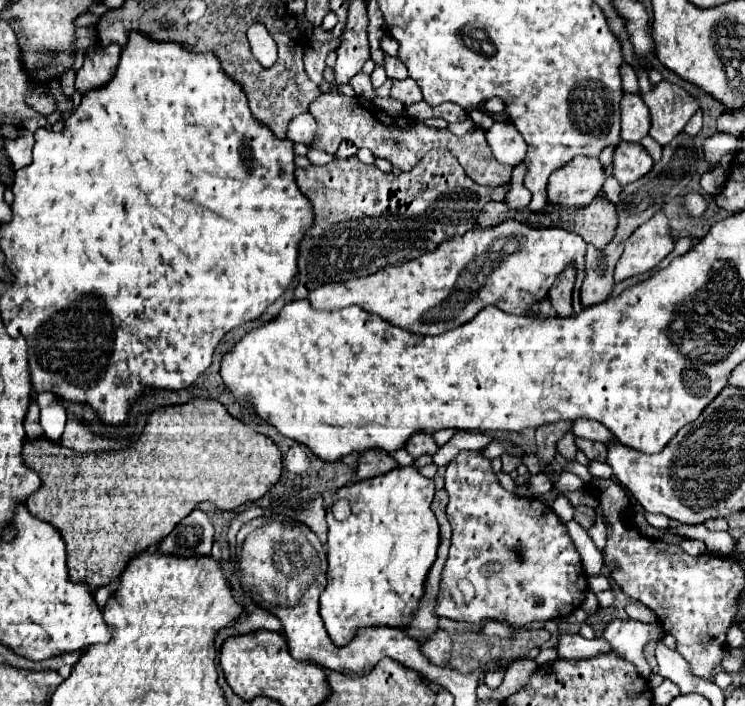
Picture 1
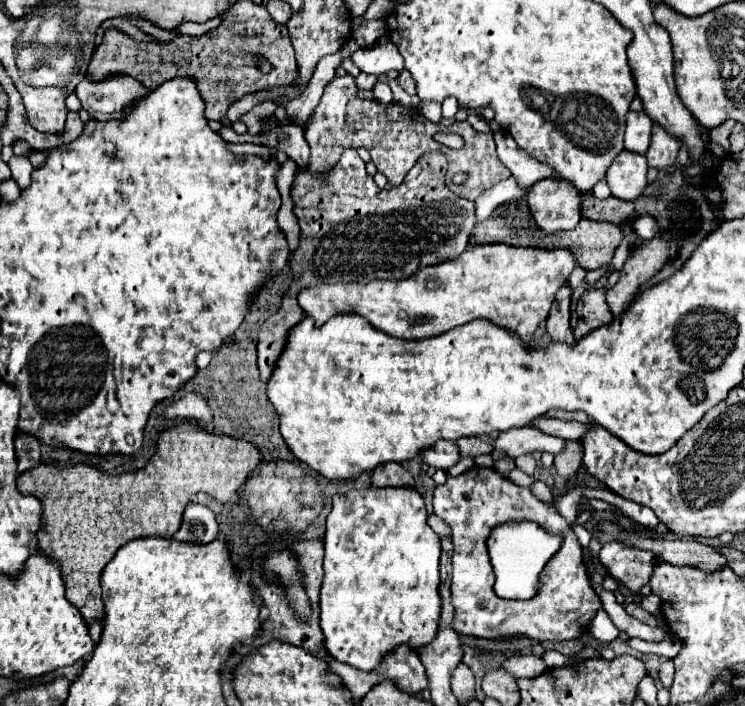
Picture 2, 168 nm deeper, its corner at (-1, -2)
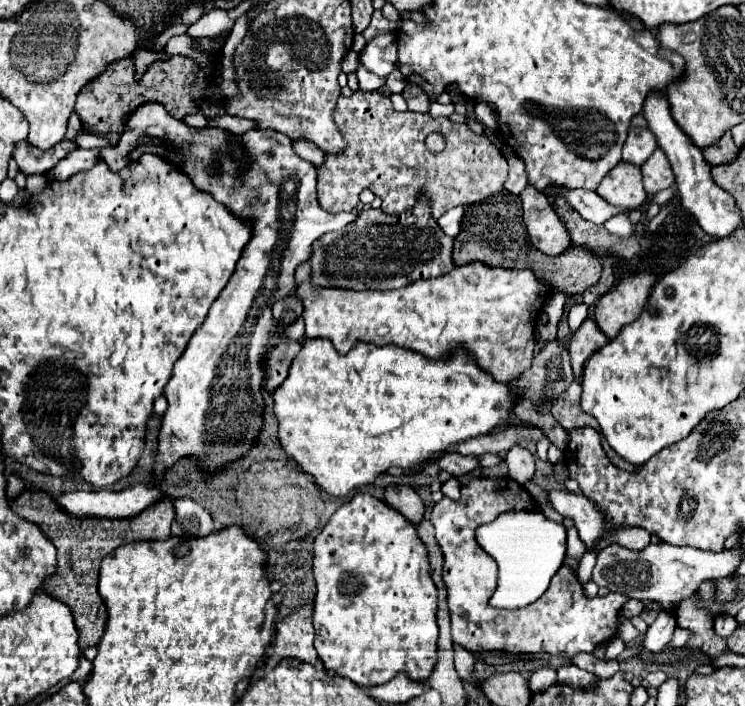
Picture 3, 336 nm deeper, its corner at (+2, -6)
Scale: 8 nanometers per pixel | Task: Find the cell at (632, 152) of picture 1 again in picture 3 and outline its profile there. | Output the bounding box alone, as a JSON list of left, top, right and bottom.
[596,161,646,209]

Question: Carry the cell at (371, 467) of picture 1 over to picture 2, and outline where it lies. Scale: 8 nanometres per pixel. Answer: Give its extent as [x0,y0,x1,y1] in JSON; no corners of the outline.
[373,463,413,487]

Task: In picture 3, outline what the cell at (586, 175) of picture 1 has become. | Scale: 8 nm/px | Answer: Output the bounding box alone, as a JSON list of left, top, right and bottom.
[520,185,570,255]

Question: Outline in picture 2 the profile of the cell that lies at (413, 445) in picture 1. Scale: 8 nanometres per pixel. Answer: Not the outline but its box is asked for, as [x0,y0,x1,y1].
[421,441,461,471]

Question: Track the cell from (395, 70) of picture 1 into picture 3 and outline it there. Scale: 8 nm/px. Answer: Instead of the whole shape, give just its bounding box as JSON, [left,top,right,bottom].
[402,83,430,113]

